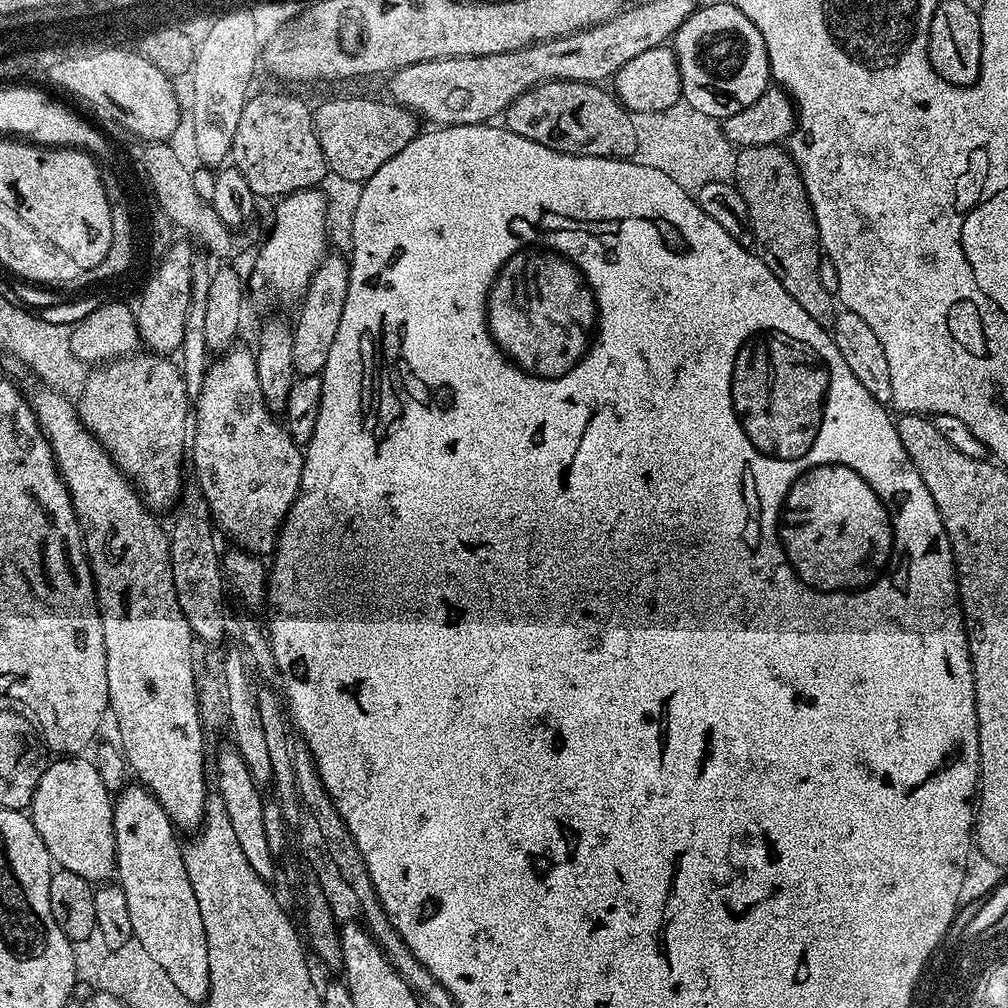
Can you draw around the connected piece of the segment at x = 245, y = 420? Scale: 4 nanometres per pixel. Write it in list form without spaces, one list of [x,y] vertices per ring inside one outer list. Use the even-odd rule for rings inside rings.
[[[240,347],[229,348],[207,365],[201,393],[194,400],[194,439],[190,444],[190,460],[200,467],[198,489],[209,504],[215,527],[219,531],[221,528],[237,549],[253,554],[271,553],[275,549],[280,526],[300,492],[302,468],[288,468],[288,464],[304,464],[304,453],[262,398],[253,349]]]

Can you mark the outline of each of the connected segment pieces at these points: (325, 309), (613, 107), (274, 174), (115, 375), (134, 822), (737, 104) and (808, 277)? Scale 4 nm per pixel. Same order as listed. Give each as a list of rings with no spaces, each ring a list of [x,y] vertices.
[[[325,255],[299,301],[300,313],[296,316],[296,324],[291,325],[291,330],[294,338],[294,366],[300,376],[323,373],[330,346],[334,346],[338,325],[342,323],[342,310],[346,307],[349,267],[349,261],[345,257],[343,260],[340,256]]]
[[[545,80],[512,101],[512,105],[503,113],[503,123],[509,132],[530,138],[530,142],[538,142],[555,152],[601,158],[631,157],[636,150],[636,120],[625,111],[611,91],[603,92],[600,88],[603,87],[596,82],[587,84],[581,80]]]
[[[264,92],[251,95],[238,121],[230,153],[255,197],[283,198],[291,192],[316,188],[329,175],[330,169],[316,137],[314,112],[296,96]]]
[[[140,350],[131,354],[124,364],[110,368],[109,373],[100,373],[88,384],[88,396],[83,402],[84,415],[80,419],[96,441],[108,451],[108,456],[120,471],[132,481],[145,508],[156,514],[167,508],[175,509],[181,498],[185,487],[183,464],[184,460],[186,464],[186,445],[190,440],[190,399],[184,374],[168,360],[171,359],[167,355]]]
[[[144,786],[123,787],[115,797],[112,806],[114,822],[114,842],[116,843],[115,879],[125,892],[126,907],[130,910],[130,926],[136,925],[137,934],[144,942],[150,958],[159,960],[170,974],[174,986],[186,994],[186,998],[197,1002],[207,1001],[210,986],[210,958],[205,957],[204,938],[206,930],[202,926],[202,914],[198,914],[198,898],[194,898],[194,886],[186,874],[184,848],[176,835],[178,830],[169,819],[162,806]]]
[[[730,2],[708,4],[705,8],[704,5],[697,7],[676,32],[674,51],[680,71],[683,103],[702,114],[713,116],[715,120],[722,122],[727,116],[738,114],[770,87],[766,42],[762,42],[762,34],[758,34],[758,26],[754,26],[754,22],[750,22],[750,18],[746,18],[746,14],[742,14],[742,10],[738,10]]]
[[[780,144],[740,148],[736,153],[734,185],[746,202],[754,248],[762,263],[774,274],[774,278],[778,278],[778,282],[782,282],[782,286],[786,286],[786,294],[790,294],[790,298],[794,298],[794,302],[798,302],[798,306],[802,306],[802,310],[806,310],[806,314],[810,314],[814,322],[831,329],[837,318],[838,300],[822,286],[819,277],[819,260],[822,255],[820,231],[816,225],[812,204],[808,201],[804,179],[800,177],[800,168],[792,161],[792,153]]]

